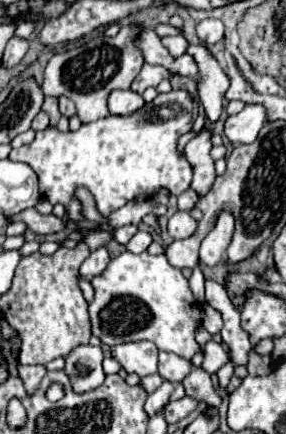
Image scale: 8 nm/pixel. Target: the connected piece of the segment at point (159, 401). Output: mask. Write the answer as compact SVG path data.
M163 382L157 390L155 390L155 406L151 406L147 412L149 412L149 416L153 416L157 410L161 410L167 402L169 402L169 396L171 396L171 392L175 390L175 384L169 384L169 382Z

